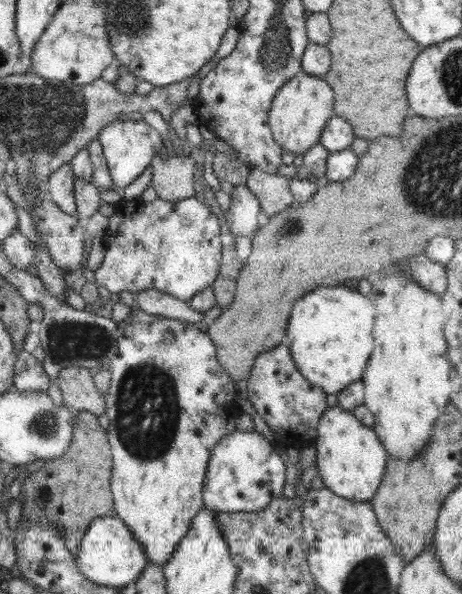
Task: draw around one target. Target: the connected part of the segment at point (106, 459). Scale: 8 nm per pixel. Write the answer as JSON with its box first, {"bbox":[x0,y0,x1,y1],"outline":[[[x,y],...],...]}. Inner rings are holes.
{"bbox":[21,410,114,559],"outline":[[[82,410],[73,420],[72,441],[64,455],[50,461],[38,473],[24,475],[23,478],[26,479],[21,479],[24,482],[21,487],[21,495],[25,500],[22,507],[22,520],[50,526],[50,529],[54,529],[64,539],[68,551],[76,559],[77,553],[80,551],[80,543],[91,521],[96,518],[114,515],[114,497],[111,491],[112,462],[107,430],[98,423],[97,416],[89,411]]]}

